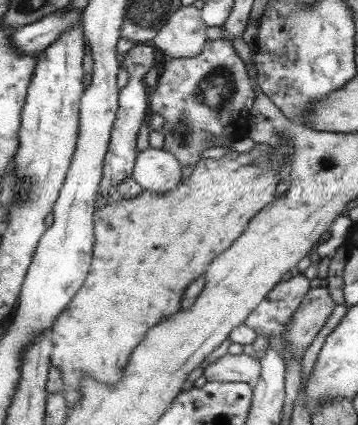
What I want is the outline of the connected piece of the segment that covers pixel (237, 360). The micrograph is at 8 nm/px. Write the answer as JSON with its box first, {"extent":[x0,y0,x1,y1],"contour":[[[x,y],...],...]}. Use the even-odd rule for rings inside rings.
{"extent":[203,353,263,384],"contour":[[[226,353],[203,370],[207,382],[246,382],[254,384],[259,377],[263,366],[260,359],[247,354],[230,355]]]}

